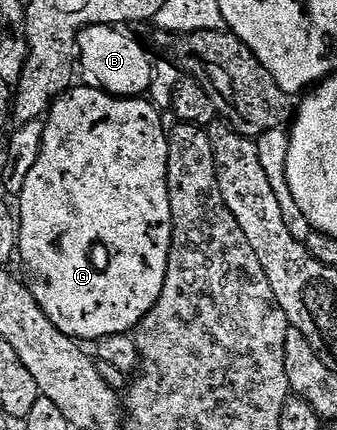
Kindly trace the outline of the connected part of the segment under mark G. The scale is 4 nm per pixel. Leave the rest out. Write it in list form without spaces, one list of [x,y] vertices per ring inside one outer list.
[[[75,85],[64,91],[50,104],[42,120],[43,142],[40,145],[40,155],[33,167],[29,169],[28,176],[25,177],[23,192],[17,198],[19,229],[17,259],[23,262],[23,267],[27,270],[25,286],[31,291],[31,296],[35,298],[37,305],[43,307],[44,313],[51,317],[60,331],[68,333],[91,331],[92,340],[95,341],[107,335],[126,335],[138,327],[139,322],[146,317],[149,309],[153,309],[153,305],[161,297],[171,248],[171,206],[167,192],[167,137],[165,126],[163,127],[162,121],[159,120],[154,105],[146,103],[145,100],[146,98],[143,97],[107,95],[92,87]]]

